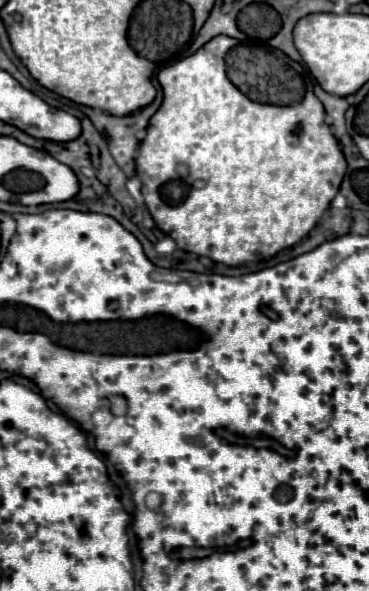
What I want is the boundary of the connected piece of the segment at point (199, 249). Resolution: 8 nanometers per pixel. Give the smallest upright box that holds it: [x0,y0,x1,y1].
[136,36,346,266]

